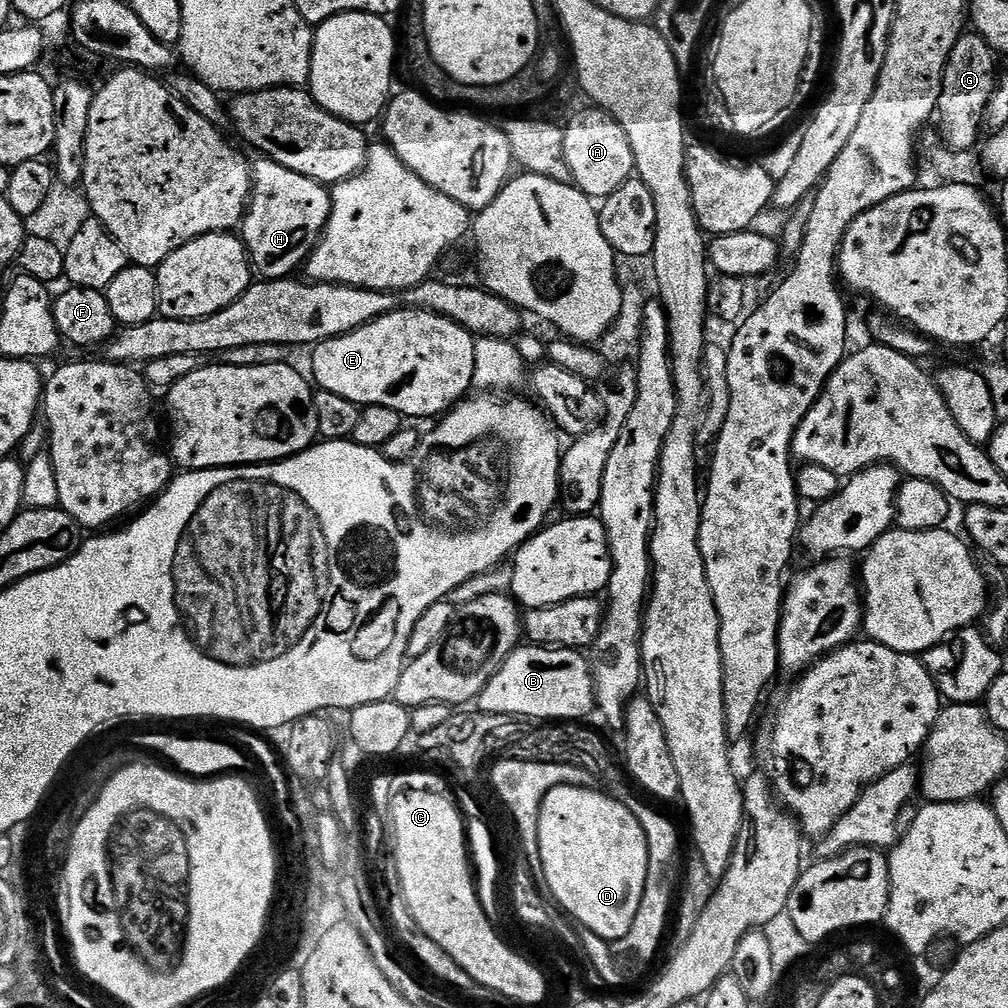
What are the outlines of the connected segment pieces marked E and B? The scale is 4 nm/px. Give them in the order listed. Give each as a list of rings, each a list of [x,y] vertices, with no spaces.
[[[401,307],[398,312],[391,312],[382,318],[378,318],[374,322],[370,322],[366,326],[362,326],[358,330],[354,330],[345,336],[339,336],[333,340],[323,340],[321,344],[315,345],[311,349],[312,352],[312,372],[310,371],[311,379],[314,381],[317,389],[329,392],[330,394],[339,394],[340,397],[346,398],[350,402],[367,406],[373,404],[374,406],[386,406],[390,410],[399,412],[401,417],[408,418],[408,416],[432,416],[431,418],[440,418],[449,410],[456,407],[461,400],[469,395],[468,391],[473,391],[474,385],[472,379],[474,378],[474,346],[476,345],[477,337],[473,333],[467,332],[464,327],[458,322],[454,322],[445,316],[439,316],[433,312],[423,312],[417,308]]]
[[[518,646],[504,659],[500,669],[480,691],[478,708],[483,713],[516,716],[533,716],[536,722],[580,722],[596,708],[596,685],[592,682],[592,666],[589,657],[575,648],[537,648]]]

